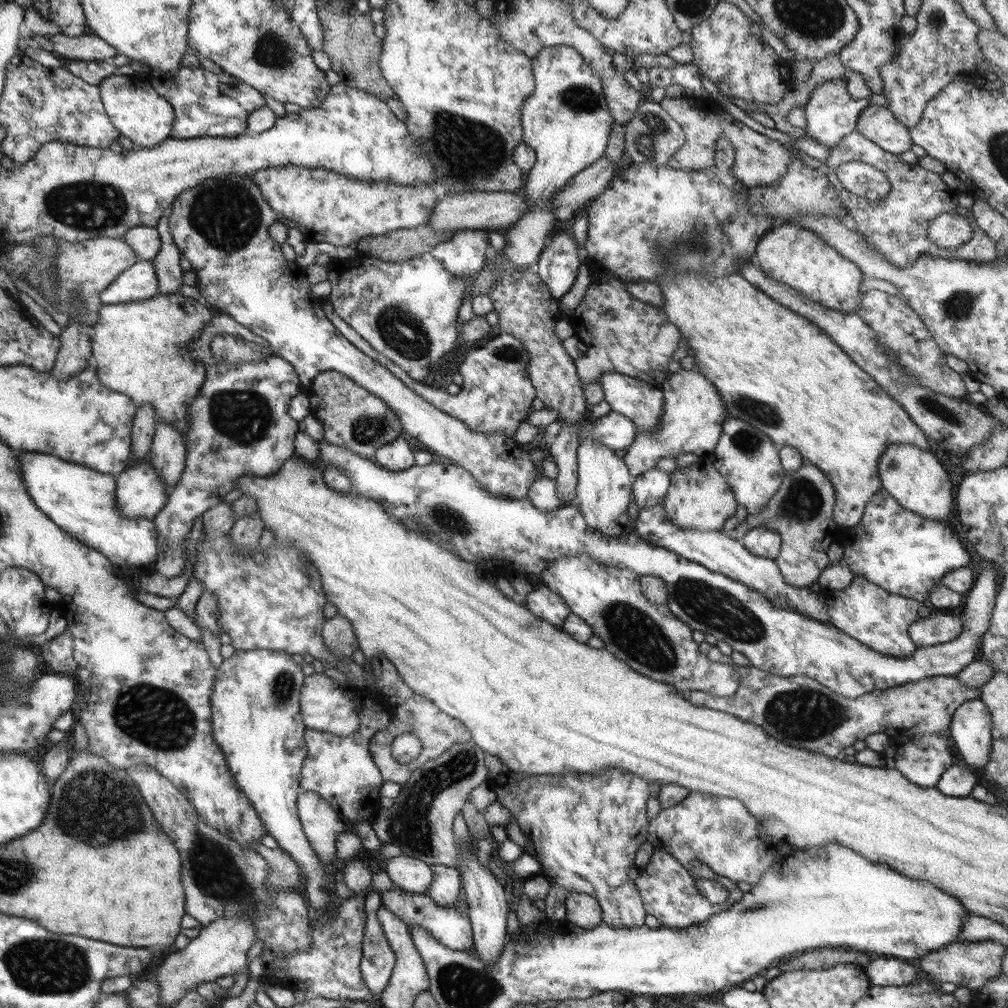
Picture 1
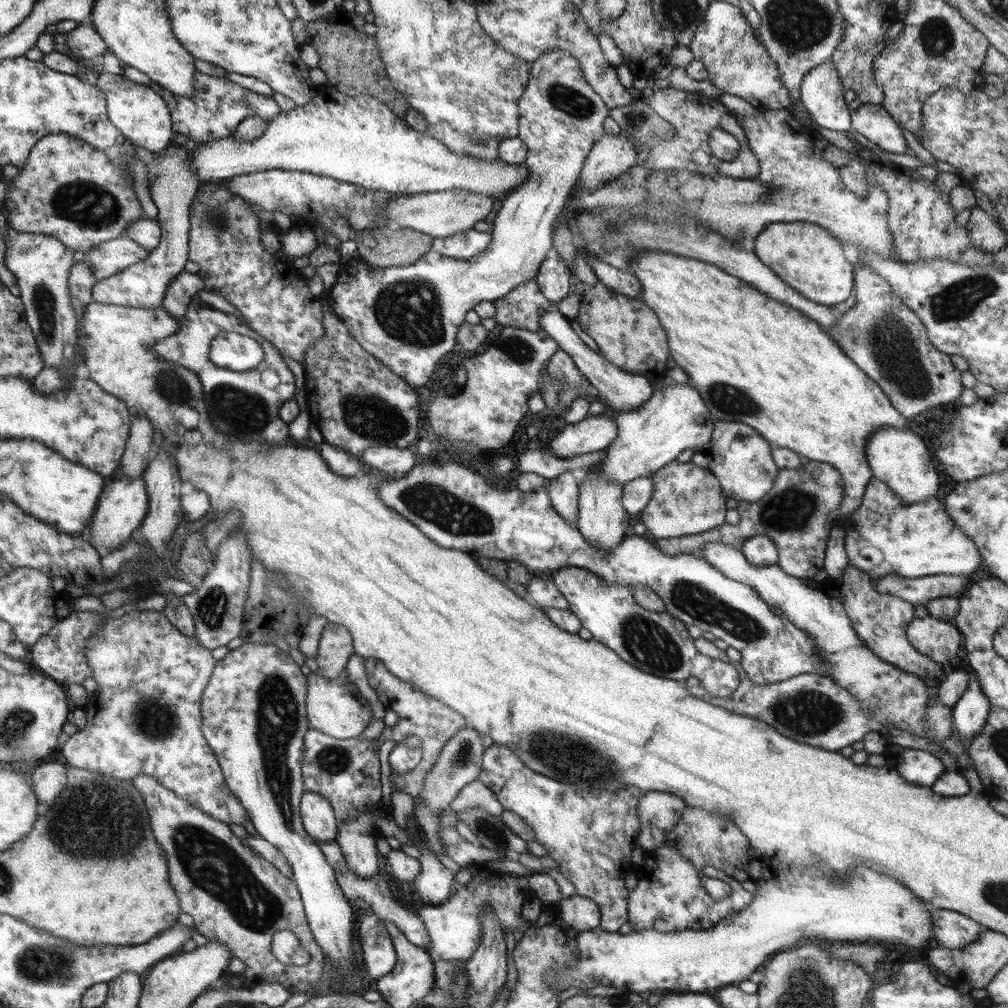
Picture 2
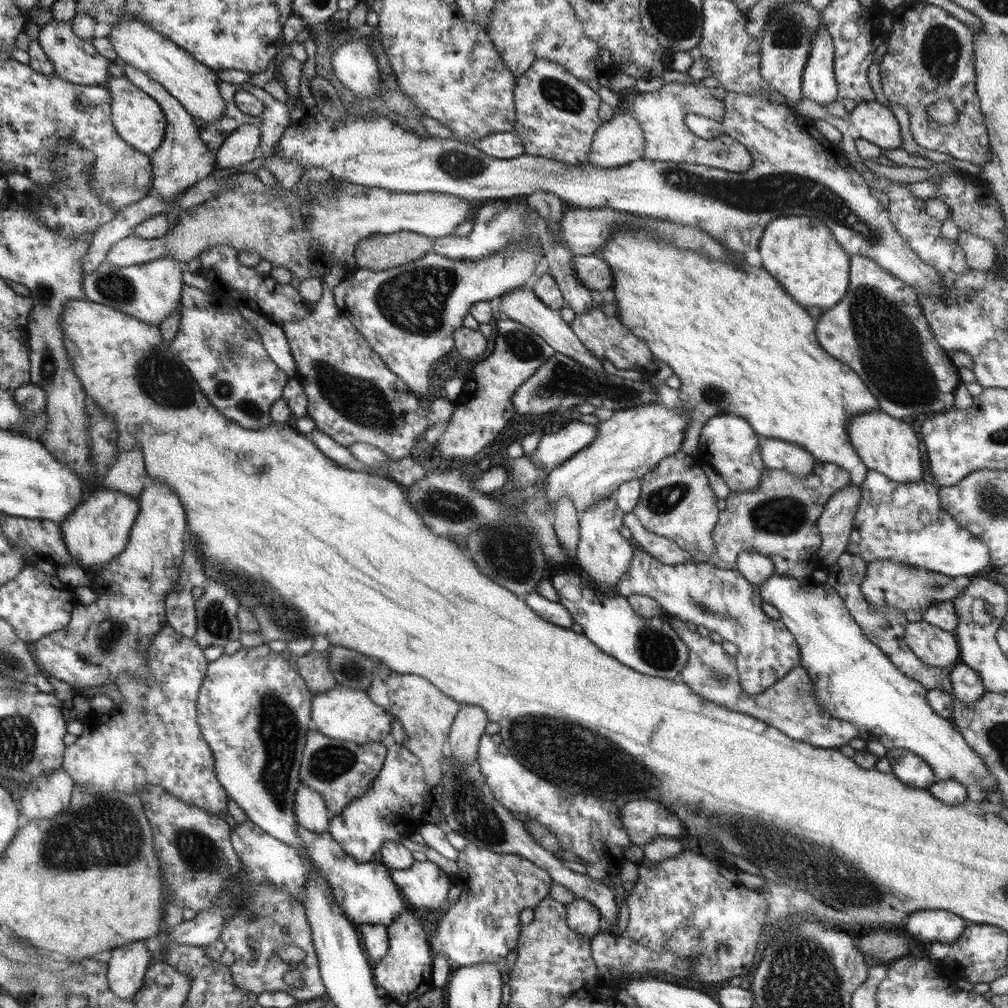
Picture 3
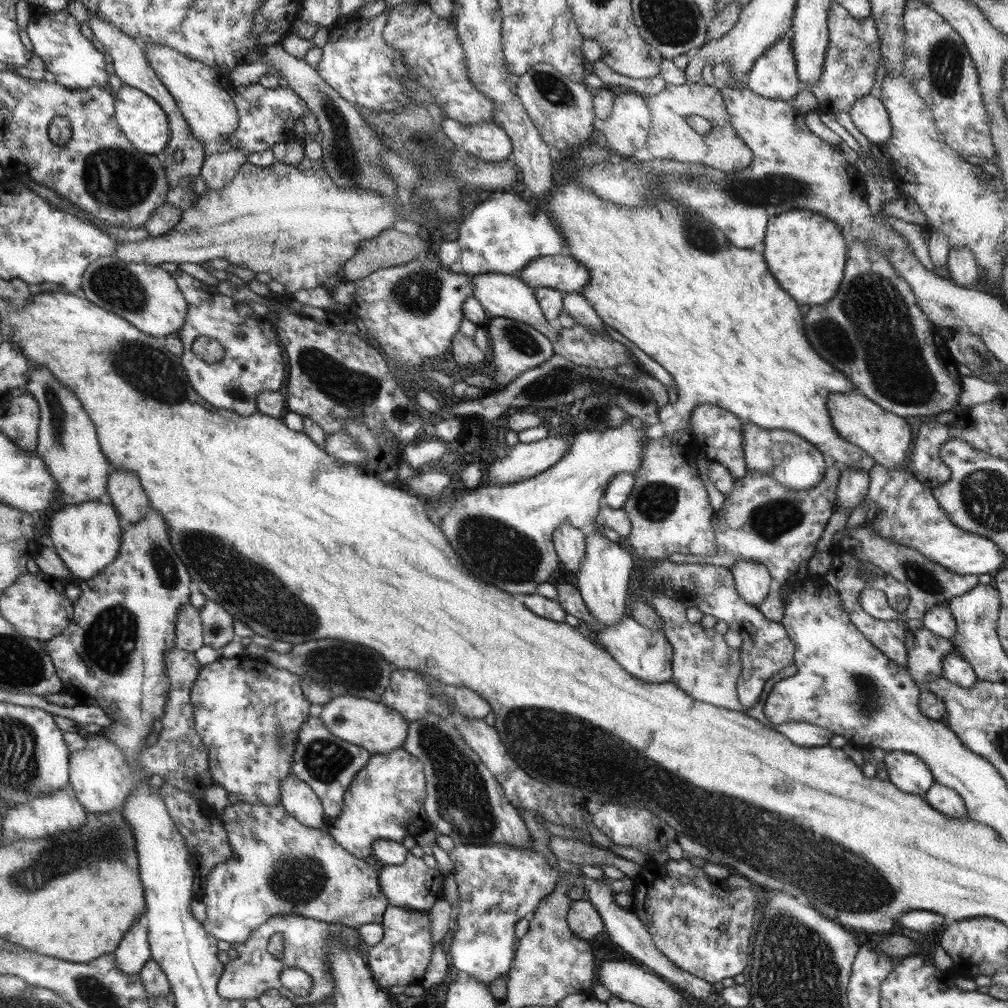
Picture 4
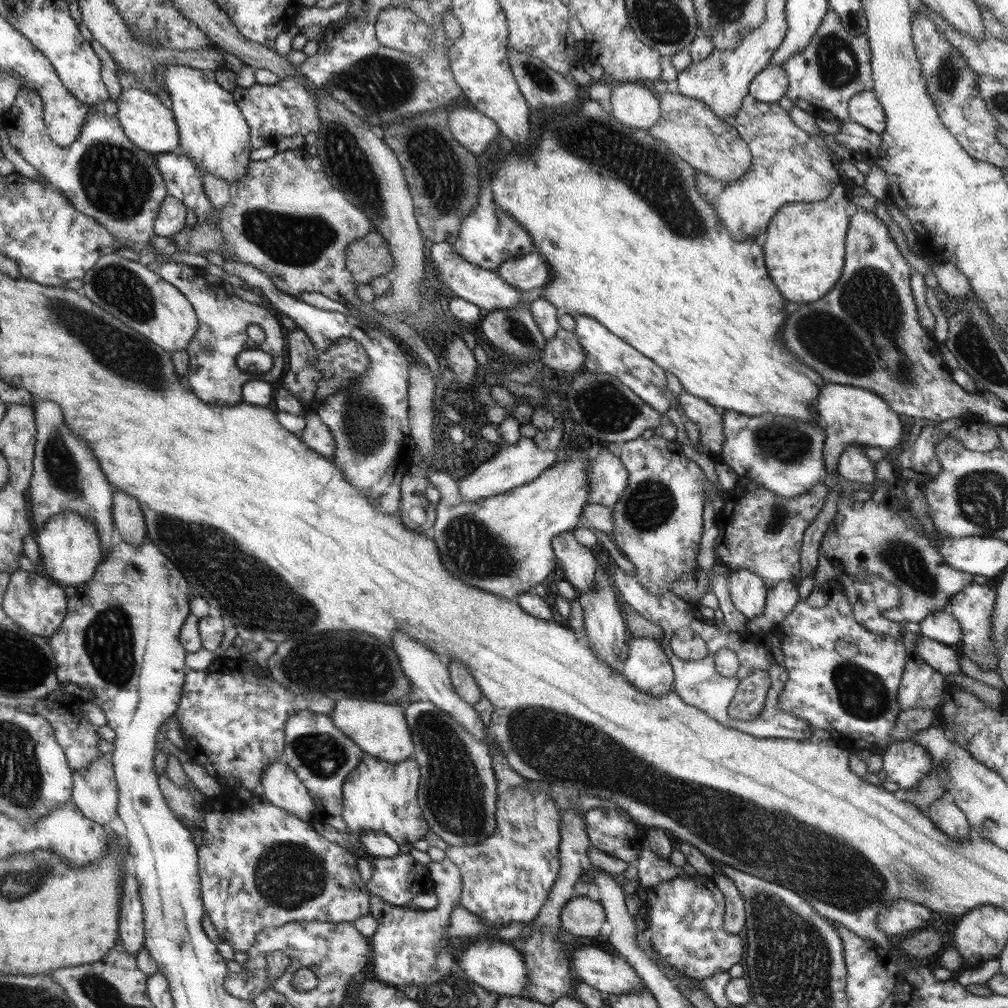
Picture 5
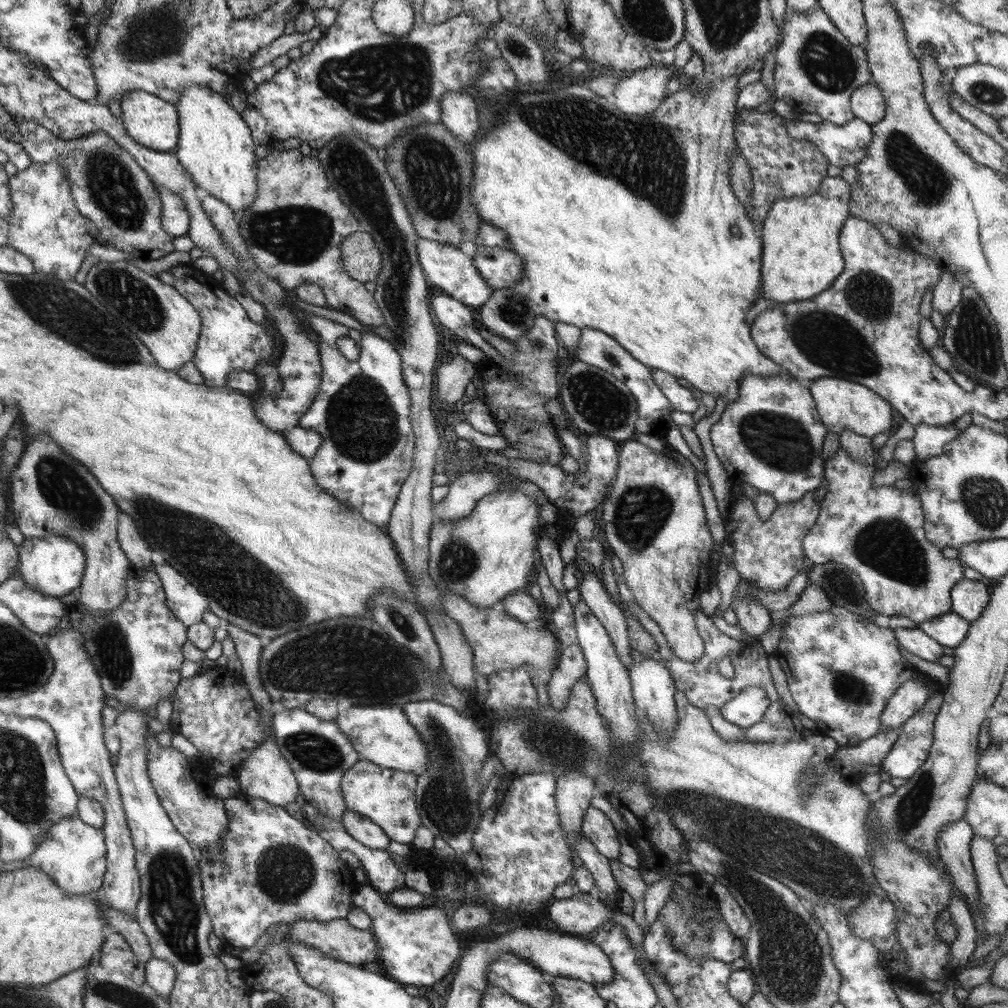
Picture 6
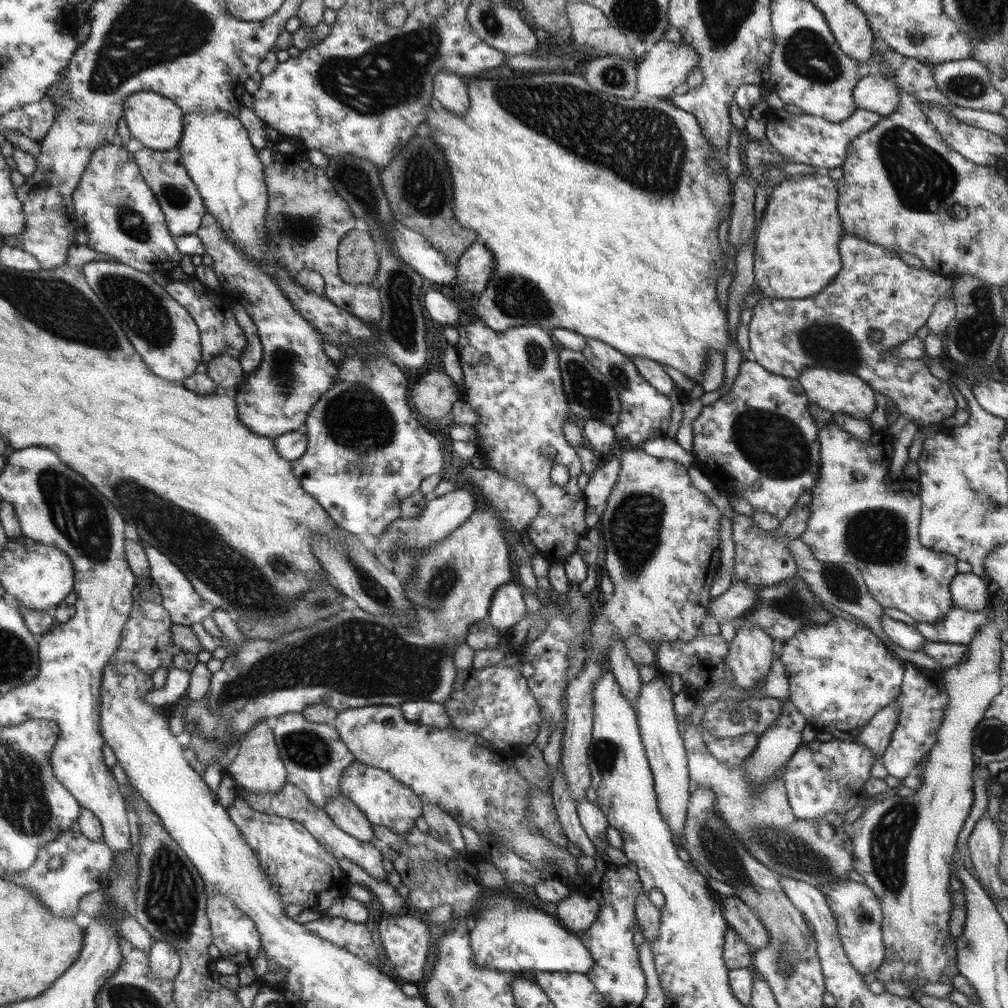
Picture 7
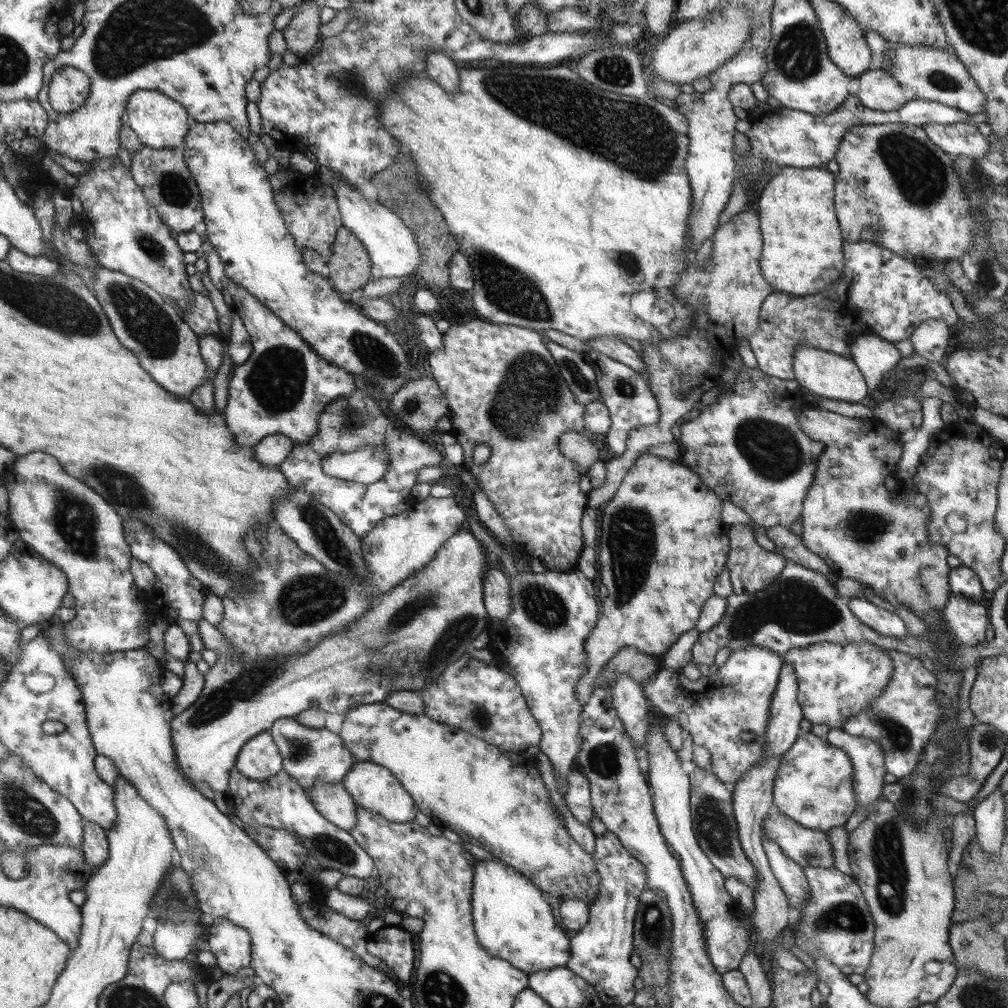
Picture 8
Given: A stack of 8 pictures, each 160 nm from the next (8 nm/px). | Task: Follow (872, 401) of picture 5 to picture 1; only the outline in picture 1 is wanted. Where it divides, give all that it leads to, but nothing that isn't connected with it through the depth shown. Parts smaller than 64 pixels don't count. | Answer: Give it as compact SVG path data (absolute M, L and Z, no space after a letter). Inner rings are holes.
M889 444L880 455L877 473L882 489L888 491L904 508L927 519L951 524L952 496L956 490L934 453L915 444Z

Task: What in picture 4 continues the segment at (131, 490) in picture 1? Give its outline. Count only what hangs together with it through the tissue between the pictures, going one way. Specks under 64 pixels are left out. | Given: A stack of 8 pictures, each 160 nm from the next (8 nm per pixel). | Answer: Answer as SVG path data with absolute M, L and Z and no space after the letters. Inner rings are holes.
M107 499L62 507L48 522L48 537L52 547L75 580L93 578L114 561L119 555L122 535L122 520Z

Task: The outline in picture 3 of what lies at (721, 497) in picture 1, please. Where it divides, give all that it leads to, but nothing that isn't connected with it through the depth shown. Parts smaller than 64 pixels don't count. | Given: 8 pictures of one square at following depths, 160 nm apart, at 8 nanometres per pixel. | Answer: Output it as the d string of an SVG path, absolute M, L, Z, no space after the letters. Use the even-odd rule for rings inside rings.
M680 450L665 456L641 478L641 495L633 513L645 530L675 542L689 554L715 553L712 533L719 519L717 496L702 470L702 460Z

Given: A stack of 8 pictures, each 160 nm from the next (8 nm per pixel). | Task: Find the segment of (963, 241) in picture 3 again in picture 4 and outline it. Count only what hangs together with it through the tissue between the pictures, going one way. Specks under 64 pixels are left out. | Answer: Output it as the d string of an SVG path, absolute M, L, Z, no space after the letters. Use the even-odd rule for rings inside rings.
M966 247L952 248L948 263L942 272L957 286L970 287L978 279L980 267L972 251L968 251Z

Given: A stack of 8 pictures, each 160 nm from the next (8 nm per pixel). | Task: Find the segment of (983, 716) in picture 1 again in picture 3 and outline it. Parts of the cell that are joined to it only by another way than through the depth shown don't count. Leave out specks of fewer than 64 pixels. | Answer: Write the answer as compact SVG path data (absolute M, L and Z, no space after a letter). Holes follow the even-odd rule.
M956 662L951 667L949 677L957 699L966 703L967 707L976 702L986 691L980 675L962 662Z

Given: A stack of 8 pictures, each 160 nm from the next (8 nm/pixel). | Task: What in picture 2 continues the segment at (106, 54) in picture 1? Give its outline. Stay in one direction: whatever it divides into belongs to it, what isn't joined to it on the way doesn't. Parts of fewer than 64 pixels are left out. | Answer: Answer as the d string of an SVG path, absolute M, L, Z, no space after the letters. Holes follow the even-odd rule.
M90 21L79 23L67 36L68 50L72 57L94 59L108 52L108 46Z

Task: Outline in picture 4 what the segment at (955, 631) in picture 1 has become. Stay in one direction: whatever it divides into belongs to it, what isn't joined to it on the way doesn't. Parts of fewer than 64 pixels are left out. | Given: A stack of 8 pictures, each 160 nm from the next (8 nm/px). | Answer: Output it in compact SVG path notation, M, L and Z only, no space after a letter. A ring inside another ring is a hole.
M926 627L909 629L905 643L907 671L919 687L941 676L944 655L954 651L950 640L930 632Z

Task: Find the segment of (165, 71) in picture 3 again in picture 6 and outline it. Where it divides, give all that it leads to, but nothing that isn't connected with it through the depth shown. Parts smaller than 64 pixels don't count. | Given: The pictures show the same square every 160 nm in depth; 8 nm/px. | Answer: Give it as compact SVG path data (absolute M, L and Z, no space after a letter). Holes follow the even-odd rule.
M191 84L176 104L179 111L179 142L175 155L198 188L227 204L236 214L249 208L259 192L257 180L258 156L254 156L254 140L250 128L240 114L215 90Z

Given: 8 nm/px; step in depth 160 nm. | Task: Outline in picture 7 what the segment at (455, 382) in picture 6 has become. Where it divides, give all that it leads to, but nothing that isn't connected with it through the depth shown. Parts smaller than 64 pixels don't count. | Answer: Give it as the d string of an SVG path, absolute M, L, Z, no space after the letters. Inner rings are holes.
M430 371L414 379L412 392L410 392L411 406L416 408L420 416L426 422L439 422L453 407L453 404L460 400L459 388L445 371Z

